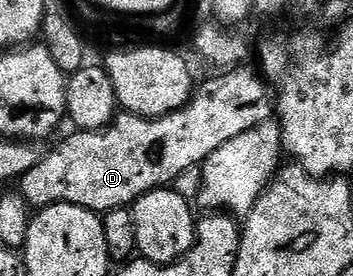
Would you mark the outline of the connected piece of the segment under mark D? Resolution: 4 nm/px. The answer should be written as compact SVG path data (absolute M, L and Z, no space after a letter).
M229 68L221 74L218 78L209 78L205 83L196 87L195 93L189 99L189 103L183 108L179 108L170 114L164 114L162 118L140 118L138 114L131 114L128 112L118 113L117 117L105 127L104 130L77 130L69 134L57 147L54 148L50 154L46 153L40 160L39 164L35 164L35 168L31 168L31 172L27 172L19 179L19 193L29 201L30 207L44 208L47 206L54 206L55 204L63 204L70 202L79 208L87 208L92 210L98 216L104 216L110 210L123 210L132 207L137 199L142 198L147 192L152 190L160 190L162 188L169 188L174 185L173 181L176 178L184 176L188 170L196 171L202 162L205 162L210 156L211 152L215 152L219 148L223 148L223 144L227 144L227 140L235 140L235 136L243 136L243 132L251 132L251 128L255 128L259 124L270 121L275 114L275 98L271 93L270 87L267 85L266 79L262 77L256 69L241 70L245 68Z

